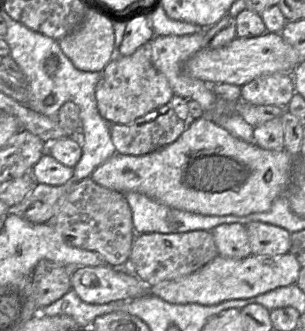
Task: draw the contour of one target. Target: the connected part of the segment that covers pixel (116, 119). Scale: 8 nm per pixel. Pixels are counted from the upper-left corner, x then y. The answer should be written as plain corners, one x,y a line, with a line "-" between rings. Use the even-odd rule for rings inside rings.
149,41
139,47
132,55
120,56
118,53
102,71
102,78
97,84
95,97
98,111
103,119
109,123
126,125
137,118
167,105
174,97
173,90
167,78
152,64
152,42

